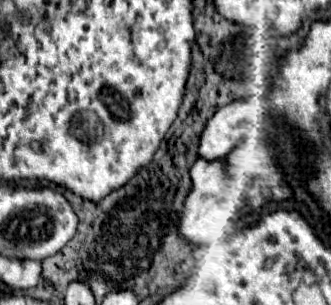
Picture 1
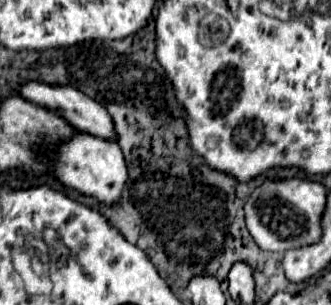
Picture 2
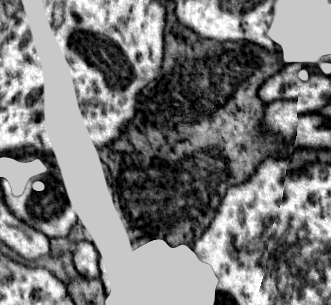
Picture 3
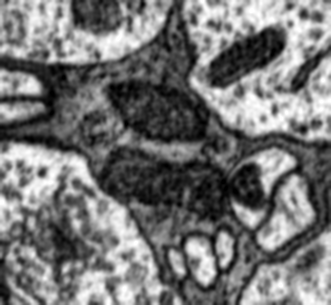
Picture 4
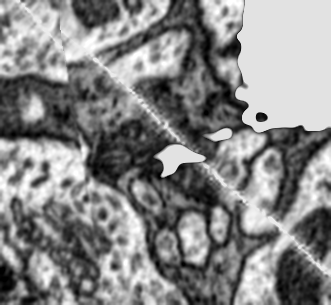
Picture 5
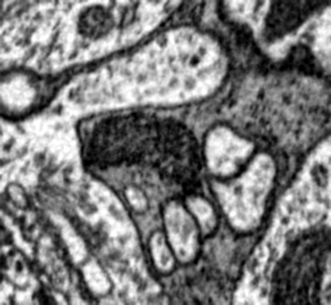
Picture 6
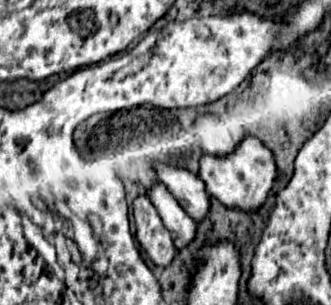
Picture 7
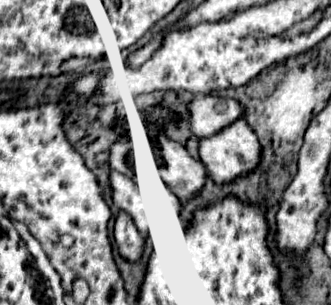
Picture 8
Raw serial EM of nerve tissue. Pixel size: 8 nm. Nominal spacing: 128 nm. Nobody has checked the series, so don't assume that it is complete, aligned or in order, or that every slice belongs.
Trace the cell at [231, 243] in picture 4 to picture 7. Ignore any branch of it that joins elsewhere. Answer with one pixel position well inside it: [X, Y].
[189, 191]

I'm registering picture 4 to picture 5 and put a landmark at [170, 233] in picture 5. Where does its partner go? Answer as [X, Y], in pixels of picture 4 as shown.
[168, 240]

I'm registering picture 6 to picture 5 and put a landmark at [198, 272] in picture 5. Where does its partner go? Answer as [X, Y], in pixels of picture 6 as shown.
[196, 279]

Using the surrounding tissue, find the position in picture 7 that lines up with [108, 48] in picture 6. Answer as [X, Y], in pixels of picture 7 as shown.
[103, 50]

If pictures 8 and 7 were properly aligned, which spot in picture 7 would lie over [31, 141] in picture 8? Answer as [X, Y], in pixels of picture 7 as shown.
[40, 137]

